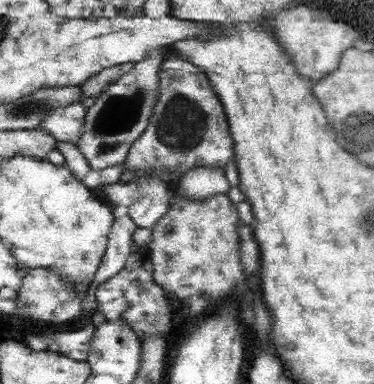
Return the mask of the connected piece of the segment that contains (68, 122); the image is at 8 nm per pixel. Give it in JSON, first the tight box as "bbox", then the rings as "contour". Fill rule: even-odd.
{"bbox":[41,101,88,146],"contour":[[[82,101],[63,109],[56,109],[46,117],[41,128],[48,129],[57,142],[68,142],[79,146],[84,138],[84,132],[88,132],[88,109]]]}

